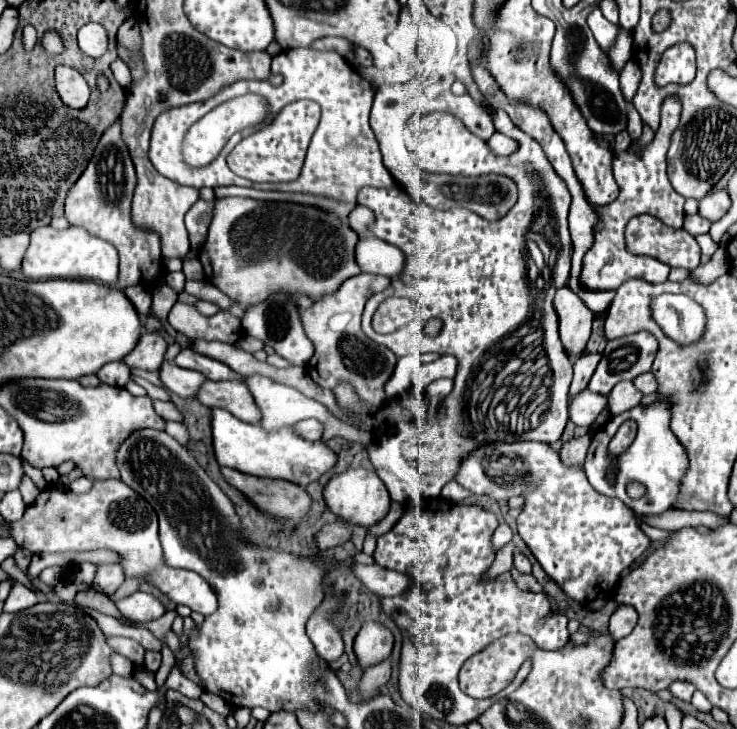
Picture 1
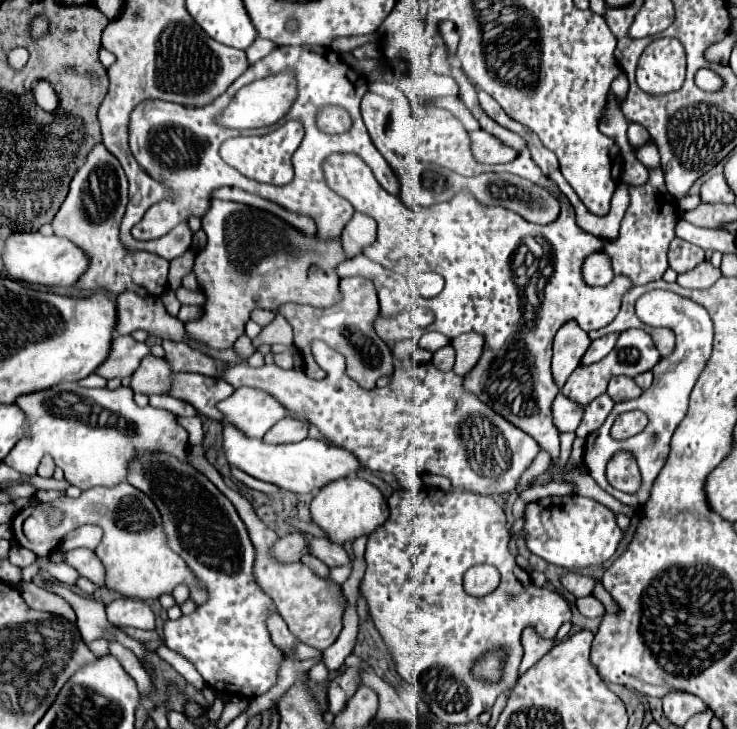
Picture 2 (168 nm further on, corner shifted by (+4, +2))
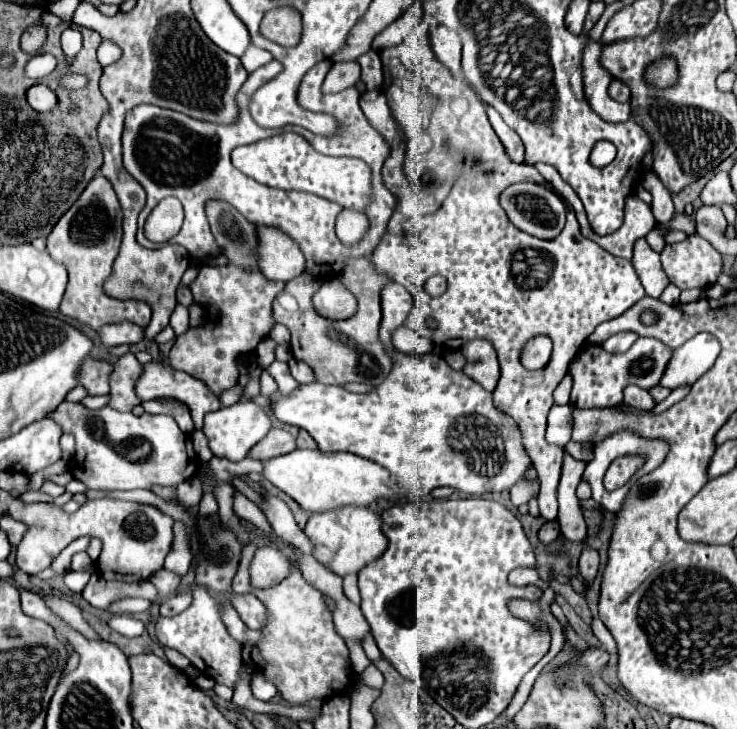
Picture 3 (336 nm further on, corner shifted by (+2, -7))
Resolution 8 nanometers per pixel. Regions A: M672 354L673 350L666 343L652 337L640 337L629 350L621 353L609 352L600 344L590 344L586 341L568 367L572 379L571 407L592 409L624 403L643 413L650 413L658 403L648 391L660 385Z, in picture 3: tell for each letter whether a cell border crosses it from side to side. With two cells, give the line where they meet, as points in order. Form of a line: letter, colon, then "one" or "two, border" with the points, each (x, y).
A: two, border (648, 390), (639, 385), (630, 384), (623, 390), (623, 402)

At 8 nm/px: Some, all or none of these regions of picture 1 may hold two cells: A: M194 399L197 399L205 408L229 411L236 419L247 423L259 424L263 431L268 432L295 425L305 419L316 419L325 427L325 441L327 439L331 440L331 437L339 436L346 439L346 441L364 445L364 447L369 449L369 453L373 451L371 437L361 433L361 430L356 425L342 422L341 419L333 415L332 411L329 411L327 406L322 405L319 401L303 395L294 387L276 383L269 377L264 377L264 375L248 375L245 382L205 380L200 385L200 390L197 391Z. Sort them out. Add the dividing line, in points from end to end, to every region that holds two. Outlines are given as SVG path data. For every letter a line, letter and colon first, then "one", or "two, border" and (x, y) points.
A: two, border (245, 382), (244, 384), (260, 415), (258, 423)

